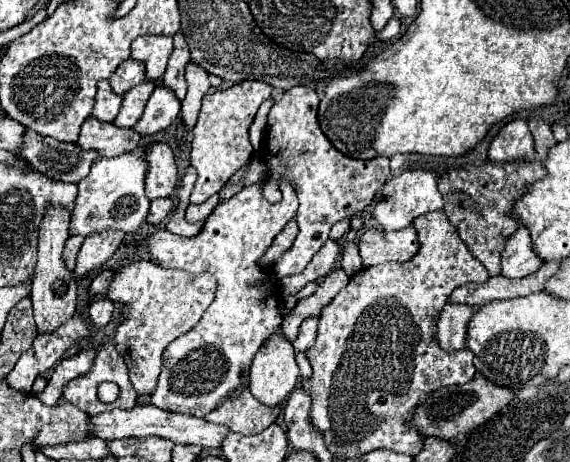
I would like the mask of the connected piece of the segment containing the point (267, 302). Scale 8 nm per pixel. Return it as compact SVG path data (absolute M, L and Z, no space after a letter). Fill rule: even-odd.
M282 179L280 191L282 191L282 201L280 203L268 203L266 197L260 193L262 191L262 181L250 187L244 187L240 193L236 193L230 201L220 203L214 213L208 217L202 233L196 237L180 237L170 231L158 231L152 237L146 239L150 247L150 257L154 263L166 269L182 269L188 271L190 275L198 273L212 273L218 279L218 293L212 305L206 309L204 317L200 323L172 341L166 351L164 351L164 363L162 371L158 377L158 383L154 391L150 393L150 403L156 407L162 407L164 411L172 413L186 413L192 417L204 417L210 413L214 407L218 407L224 399L232 397L238 393L238 389L244 389L248 385L248 369L250 361L254 359L256 351L262 347L262 343L276 331L280 329L282 317L278 313L278 303L280 303L280 287L278 279L274 273L268 273L266 269L258 267L258 259L264 255L264 251L270 247L274 237L286 227L286 223L296 215L298 211L298 197L296 191L290 183ZM258 281L264 281L262 287L254 285Z

